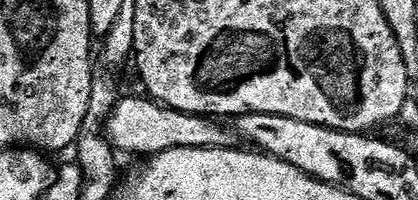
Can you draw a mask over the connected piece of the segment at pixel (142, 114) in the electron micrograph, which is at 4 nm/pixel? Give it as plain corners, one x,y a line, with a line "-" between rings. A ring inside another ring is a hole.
147,95
128,96
117,100
114,110
108,116
106,135
117,153
128,156
151,158
175,148
236,148
238,136
231,127
223,128
223,123
207,116
191,116
157,104

